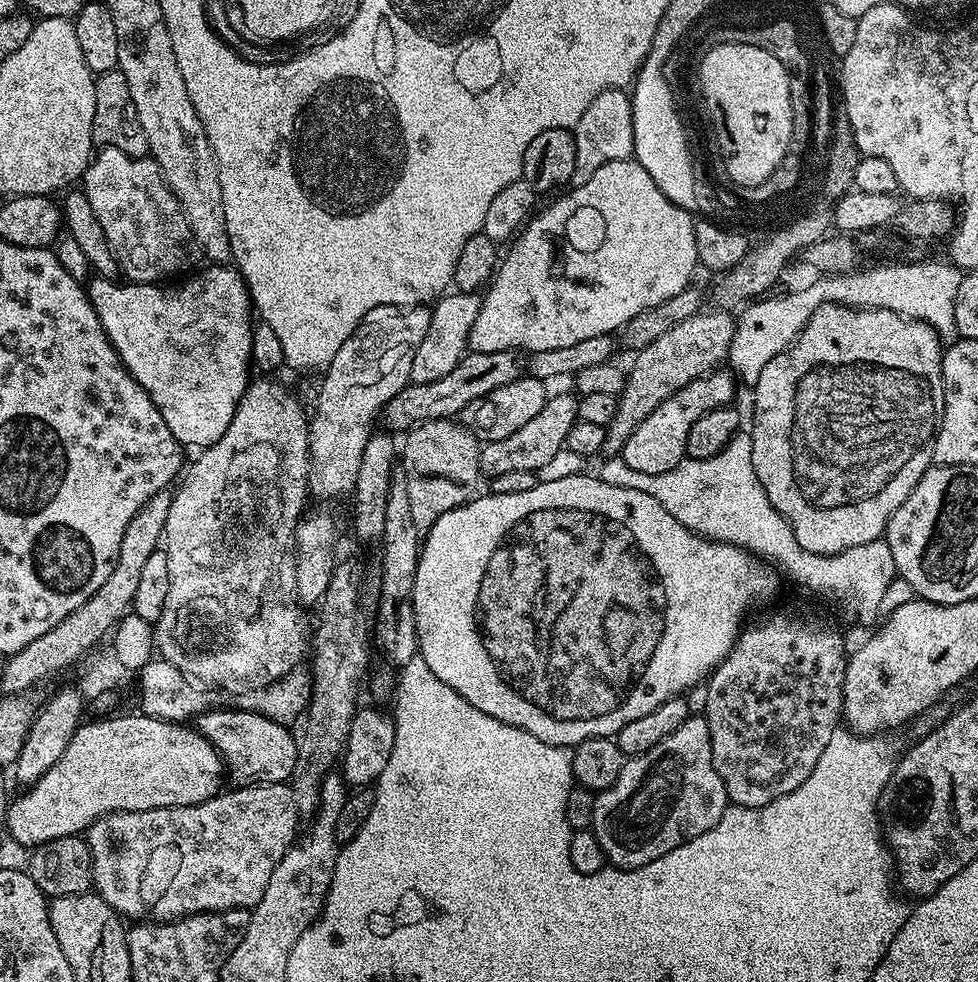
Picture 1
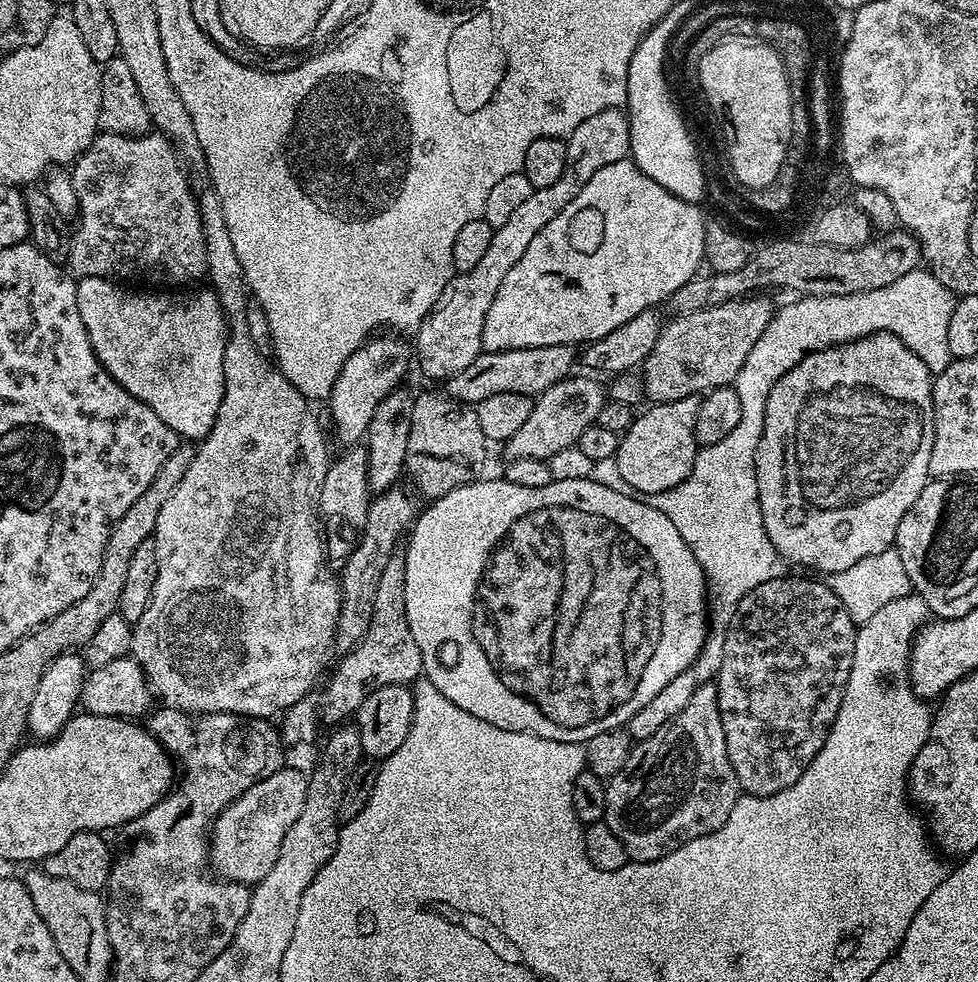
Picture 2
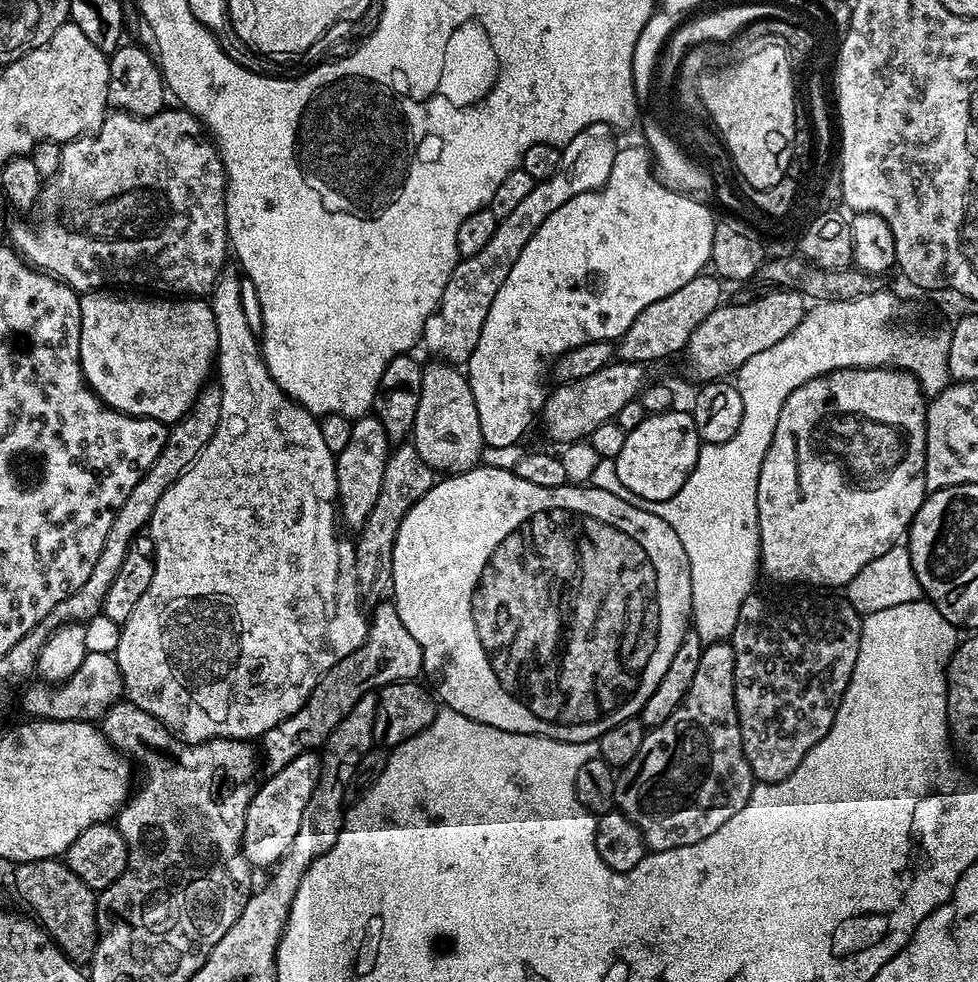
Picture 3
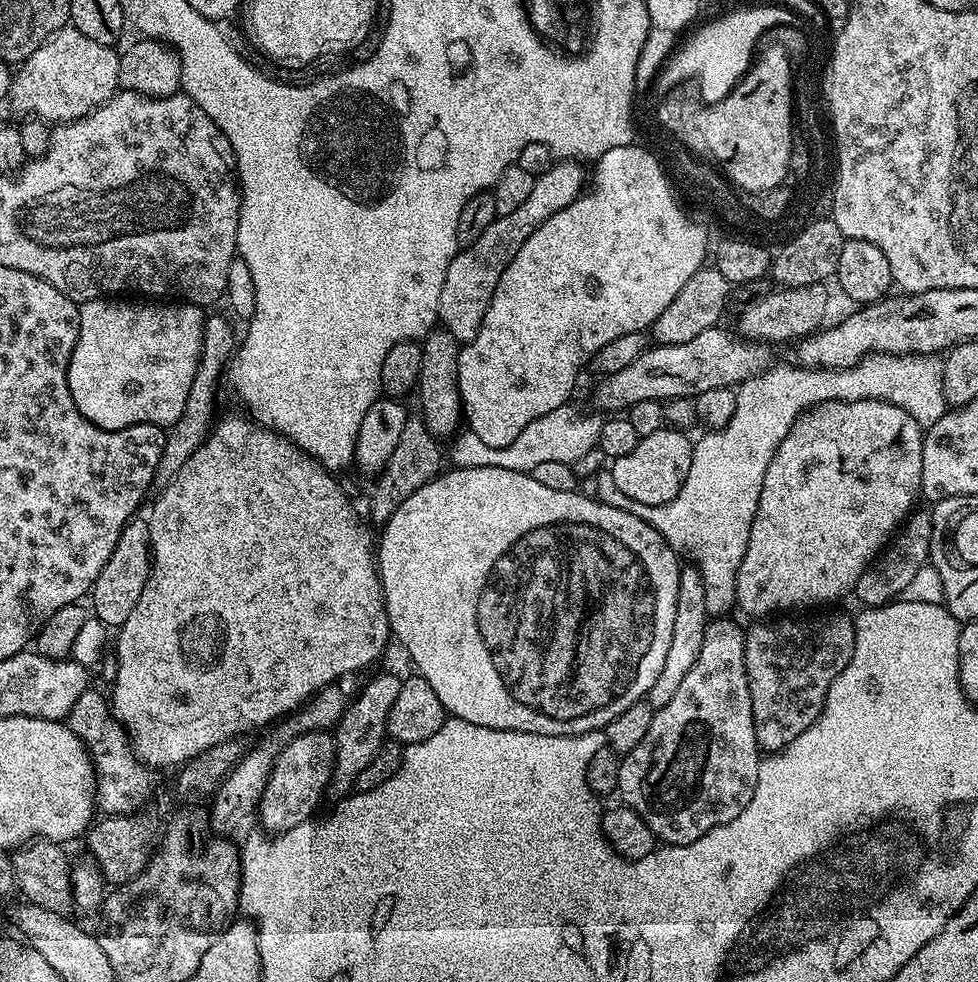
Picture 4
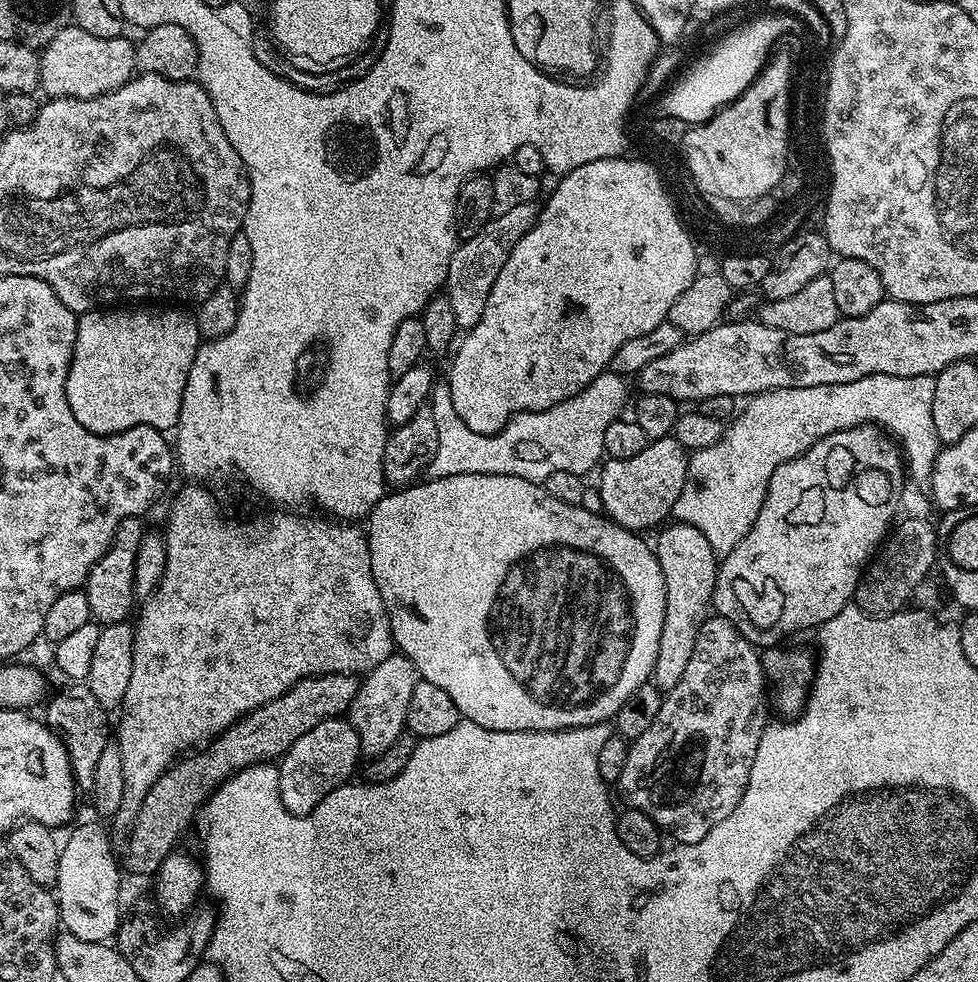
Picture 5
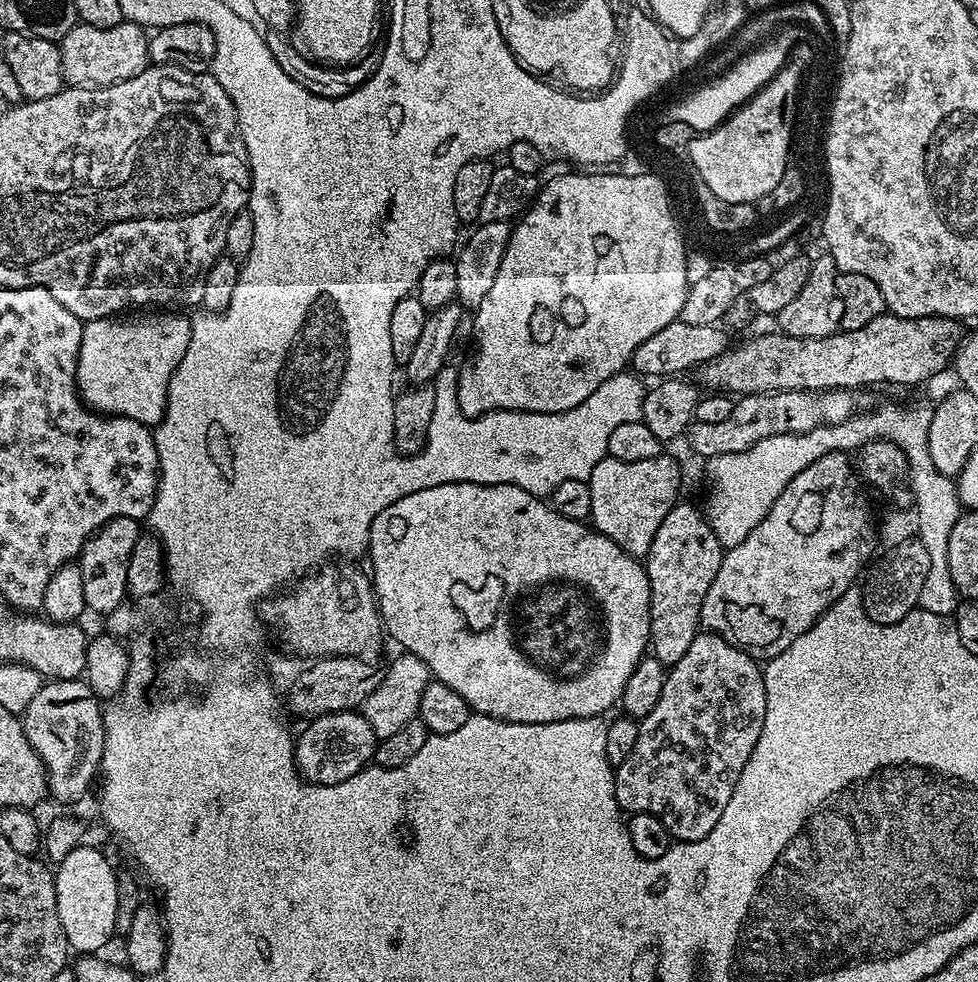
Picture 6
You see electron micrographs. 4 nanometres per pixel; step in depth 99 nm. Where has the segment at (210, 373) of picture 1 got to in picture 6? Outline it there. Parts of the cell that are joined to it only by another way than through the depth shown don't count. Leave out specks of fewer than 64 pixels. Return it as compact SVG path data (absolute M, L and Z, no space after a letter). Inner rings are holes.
M144 310L139 314L117 314L87 321L82 330L76 371L76 389L80 392L80 399L93 412L105 416L125 416L149 426L159 424L166 410L170 378L174 378L178 362L182 362L190 346L191 329L191 319L180 310Z

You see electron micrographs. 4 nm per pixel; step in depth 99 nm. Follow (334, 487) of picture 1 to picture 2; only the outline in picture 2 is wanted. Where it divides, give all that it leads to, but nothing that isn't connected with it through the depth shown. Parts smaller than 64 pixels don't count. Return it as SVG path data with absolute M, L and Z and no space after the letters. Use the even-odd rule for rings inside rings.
M376 334L346 358L332 394L326 400L336 423L336 436L344 443L342 445L359 445L367 437L370 418L374 418L374 410L378 410L382 398L401 387L403 380L400 379L408 372L408 360L410 364L410 344L404 340L407 339L396 334Z

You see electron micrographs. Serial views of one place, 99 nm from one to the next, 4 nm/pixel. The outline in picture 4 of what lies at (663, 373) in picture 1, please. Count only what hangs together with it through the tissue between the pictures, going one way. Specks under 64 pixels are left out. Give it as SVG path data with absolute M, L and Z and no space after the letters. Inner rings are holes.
M807 284L797 288L777 287L762 302L754 302L747 310L739 313L739 335L745 340L763 342L769 346L777 346L783 340L799 342L805 336L812 335L825 323L824 315L828 312L828 292L824 284Z

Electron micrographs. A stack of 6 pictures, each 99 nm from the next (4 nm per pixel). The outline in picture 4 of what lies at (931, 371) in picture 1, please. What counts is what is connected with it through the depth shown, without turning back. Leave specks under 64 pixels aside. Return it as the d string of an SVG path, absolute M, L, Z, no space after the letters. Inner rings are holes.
M831 400L825 404L815 404L794 422L790 434L778 446L774 458L770 458L770 466L766 466L766 478L762 478L762 494L758 498L758 510L754 514L754 522L750 526L750 542L746 546L746 554L742 558L742 566L738 566L734 601L748 616L752 618L772 618L784 614L787 608L804 608L807 604L828 604L839 596L853 591L858 578L867 570L868 565L880 555L890 537L904 523L913 511L916 496L921 495L920 479L922 478L922 446L925 429L921 428L906 410L894 406L885 400Z

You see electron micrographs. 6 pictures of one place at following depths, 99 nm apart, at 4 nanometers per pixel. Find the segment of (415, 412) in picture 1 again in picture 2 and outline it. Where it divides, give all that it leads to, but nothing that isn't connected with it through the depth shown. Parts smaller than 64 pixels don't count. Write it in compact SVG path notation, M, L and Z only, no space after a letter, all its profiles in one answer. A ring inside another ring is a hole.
M575 344L534 346L501 352L481 351L480 356L466 366L466 370L458 370L458 374L446 382L446 391L454 399L473 406L481 404L486 398L494 398L494 394L522 394L535 398L550 390L550 386L573 375L575 368L572 367L575 364L578 364L578 348Z

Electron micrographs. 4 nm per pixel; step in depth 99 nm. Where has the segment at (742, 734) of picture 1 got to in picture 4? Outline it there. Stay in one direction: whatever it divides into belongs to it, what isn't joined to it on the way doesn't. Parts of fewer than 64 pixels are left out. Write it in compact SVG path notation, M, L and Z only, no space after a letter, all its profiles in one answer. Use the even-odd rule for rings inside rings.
M828 612L825 616L808 616L805 620L768 618L756 622L744 633L746 642L746 678L750 682L750 702L754 710L754 734L765 753L781 752L798 734L810 730L822 714L830 686L846 670L854 654L856 626L853 617L840 612Z

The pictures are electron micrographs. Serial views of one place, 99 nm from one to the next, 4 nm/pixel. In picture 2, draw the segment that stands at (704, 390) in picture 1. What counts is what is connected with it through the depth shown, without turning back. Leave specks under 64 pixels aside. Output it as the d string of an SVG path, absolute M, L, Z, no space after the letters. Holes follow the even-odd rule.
M700 396L678 398L665 404L653 403L649 412L641 416L639 413L622 433L614 465L617 474L629 484L627 487L633 493L644 498L655 498L659 492L678 487L688 477L698 451L694 418L698 418L699 405Z

